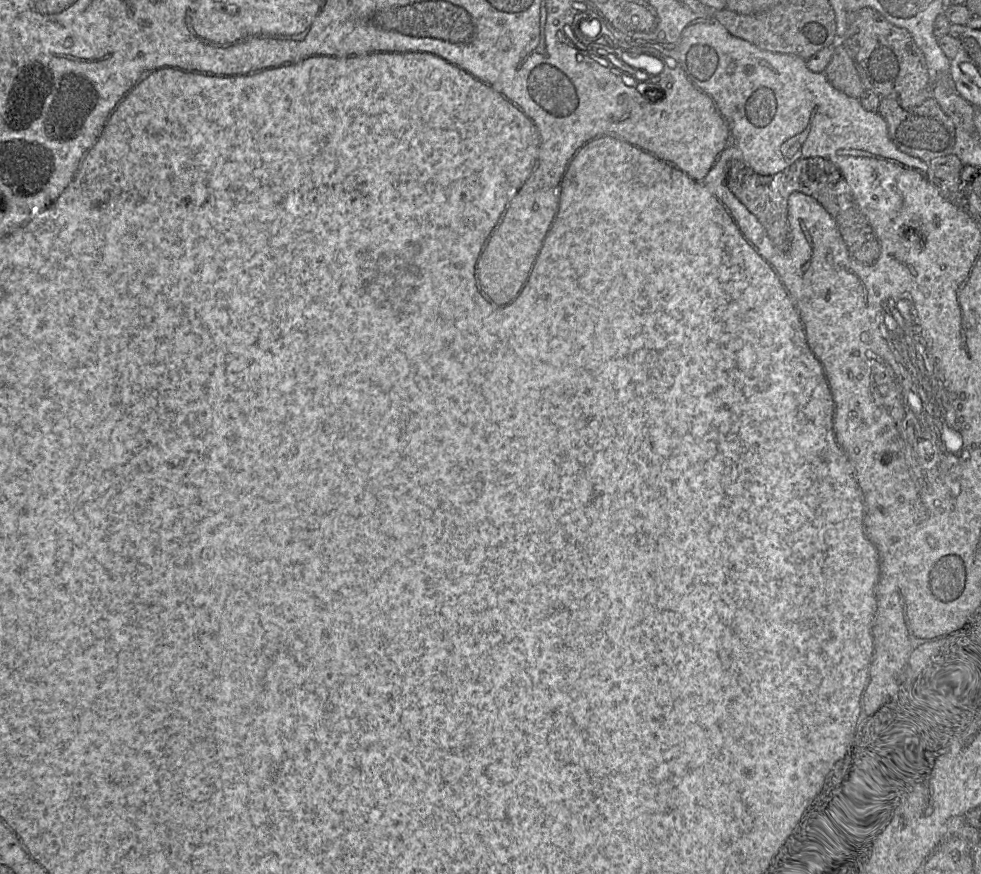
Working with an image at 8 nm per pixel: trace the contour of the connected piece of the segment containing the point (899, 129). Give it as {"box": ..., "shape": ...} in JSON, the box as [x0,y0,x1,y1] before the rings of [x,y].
{"box":[877,97,956,163],"shape":[[[933,97],[911,109],[902,108],[894,99],[884,98],[880,100],[877,112],[887,124],[892,143],[909,156],[928,163],[937,157],[953,154],[956,127]]]}

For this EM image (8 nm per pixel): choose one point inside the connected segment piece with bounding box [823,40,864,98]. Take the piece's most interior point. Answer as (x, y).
(841, 73)

